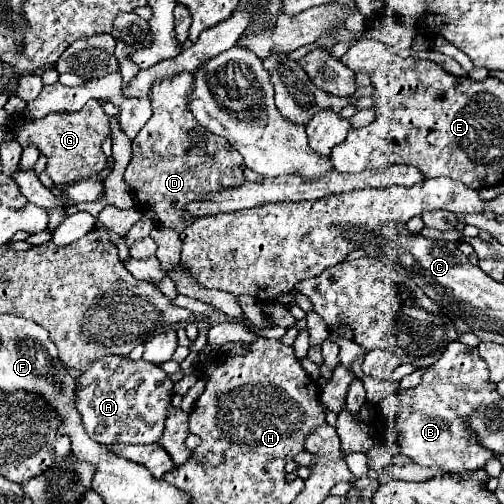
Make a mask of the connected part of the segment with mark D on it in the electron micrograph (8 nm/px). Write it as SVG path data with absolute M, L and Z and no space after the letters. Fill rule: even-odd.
M187 71L157 79L153 83L149 93L153 117L133 139L133 155L137 157L131 159L125 171L125 181L133 191L137 209L143 215L153 215L157 225L175 229L177 233L189 225L185 219L181 219L181 211L189 199L245 183L241 153L233 149L225 139L205 131L193 119L193 115L185 111L185 95L189 93L189 83L193 83L193 75Z

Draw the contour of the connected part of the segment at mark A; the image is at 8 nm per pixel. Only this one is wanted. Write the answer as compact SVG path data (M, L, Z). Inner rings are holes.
M107 355L91 363L87 371L83 371L77 379L77 389L75 389L75 407L81 413L83 427L87 435L105 445L113 443L157 443L165 425L165 415L167 407L171 405L171 393L173 381L165 375L165 371L159 365L147 363L143 359L133 361L129 357L119 357L119 355Z

